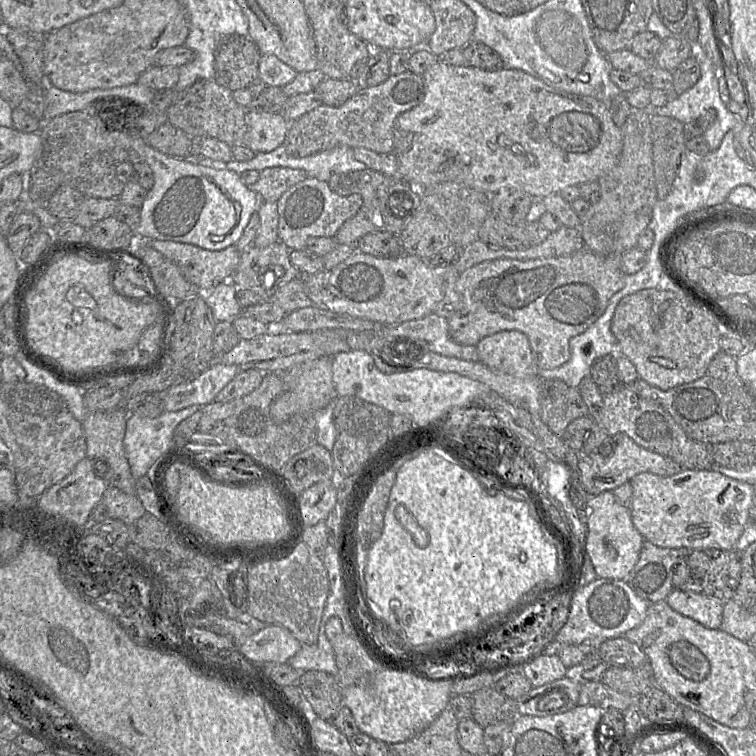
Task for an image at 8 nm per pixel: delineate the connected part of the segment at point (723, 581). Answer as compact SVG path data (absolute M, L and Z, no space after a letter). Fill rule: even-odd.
M693 550L673 569L672 584L674 589L693 591L721 602L733 600L740 583L741 553L734 550Z

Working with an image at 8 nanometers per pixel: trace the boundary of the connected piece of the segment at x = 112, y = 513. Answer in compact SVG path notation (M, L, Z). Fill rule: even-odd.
M108 486L102 496L109 512L109 518L131 525L141 518L146 510L136 494L128 494L114 486Z

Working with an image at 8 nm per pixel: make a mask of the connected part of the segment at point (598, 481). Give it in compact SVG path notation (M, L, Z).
M626 434L608 435L608 439L597 451L581 455L578 467L582 483L589 493L589 499L604 491L615 490L640 473L647 472L667 477L675 475L681 470L681 467L670 458L645 449Z

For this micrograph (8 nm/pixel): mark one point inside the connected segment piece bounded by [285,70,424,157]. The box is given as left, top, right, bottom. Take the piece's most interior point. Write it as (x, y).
(366, 120)

